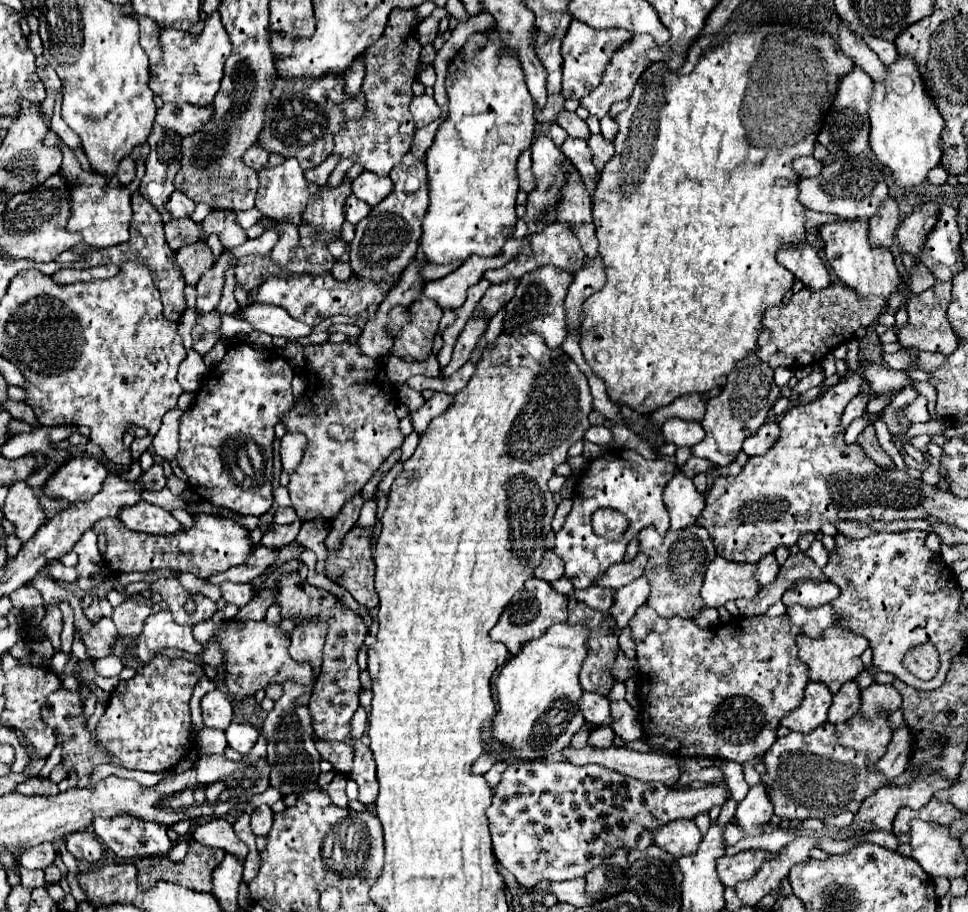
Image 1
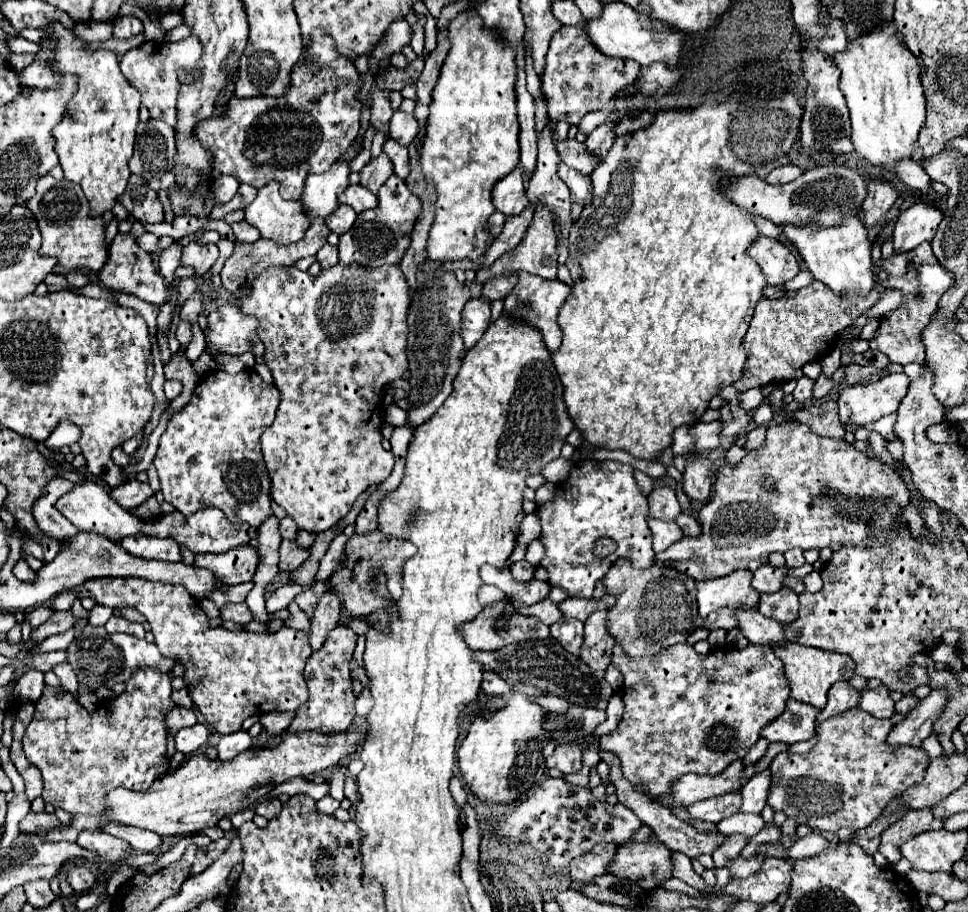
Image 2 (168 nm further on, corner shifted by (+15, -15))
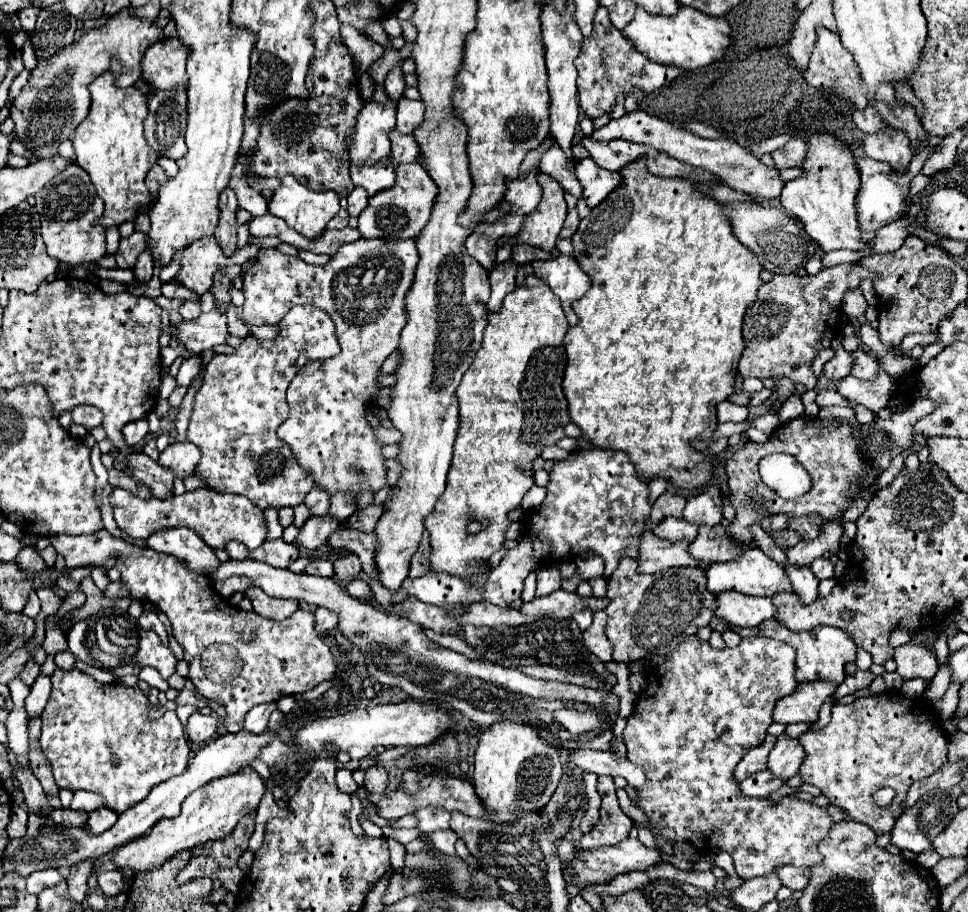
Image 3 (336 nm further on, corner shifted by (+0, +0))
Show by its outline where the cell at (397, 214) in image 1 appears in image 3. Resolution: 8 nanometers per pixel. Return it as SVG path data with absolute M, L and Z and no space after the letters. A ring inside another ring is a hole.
M419 162L399 164L395 172L397 172L395 186L369 198L369 206L359 214L357 230L361 232L363 238L409 240L409 238L417 238L423 226L429 222L429 214L439 192L433 178L425 172L425 168Z

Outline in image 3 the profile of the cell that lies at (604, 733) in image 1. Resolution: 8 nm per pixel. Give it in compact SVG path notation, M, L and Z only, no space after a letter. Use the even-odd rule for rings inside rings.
M599 776L597 780L597 792L603 798L601 804L601 818L599 824L581 838L581 848L593 850L593 848L603 848L603 846L613 846L625 840L633 828L633 822L629 816L623 814L619 808L617 796L615 796L615 786L611 776Z

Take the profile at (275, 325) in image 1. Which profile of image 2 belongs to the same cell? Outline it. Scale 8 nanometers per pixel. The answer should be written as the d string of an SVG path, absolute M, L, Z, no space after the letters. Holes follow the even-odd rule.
M222 305L208 315L208 329L204 331L208 353L242 355L252 349L250 339L256 337L258 321L242 315L236 305Z

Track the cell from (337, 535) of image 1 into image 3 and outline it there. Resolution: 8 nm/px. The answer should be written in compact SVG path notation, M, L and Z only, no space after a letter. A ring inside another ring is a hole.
M317 608L315 622L317 622L317 632L333 630L333 626L337 624L337 616L335 616L335 612L331 612L327 608Z

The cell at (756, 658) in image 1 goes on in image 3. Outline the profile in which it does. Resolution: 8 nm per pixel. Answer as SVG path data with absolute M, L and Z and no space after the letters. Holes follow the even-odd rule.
M689 636L667 654L661 664L649 670L649 684L639 694L635 712L623 730L623 740L627 758L635 760L635 764L643 766L647 772L647 784L637 788L639 802L635 804L647 814L651 824L659 828L665 840L689 840L693 844L703 842L703 848L723 848L731 854L735 872L743 880L765 876L783 864L809 868L819 862L817 844L827 836L833 824L823 808L791 796L785 796L777 804L771 804L767 798L743 800L743 796L735 792L737 782L731 780L735 764L749 748L765 740L767 728L773 722L771 714L775 702L793 694L795 686L795 650L767 636L743 638L739 646L723 650L711 648L709 642L697 636Z

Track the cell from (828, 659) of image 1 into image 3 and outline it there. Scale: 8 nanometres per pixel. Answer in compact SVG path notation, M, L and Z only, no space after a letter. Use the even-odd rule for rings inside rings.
M769 620L767 624L761 624L761 634L769 636L769 638L785 640L789 646L795 648L795 652L797 652L797 660L795 660L797 682L827 680L833 684L841 684L845 678L845 664L855 662L857 650L859 650L859 646L843 630L831 628L831 626L817 626L817 628L811 628L805 632L793 632L789 628L785 628L779 620Z

